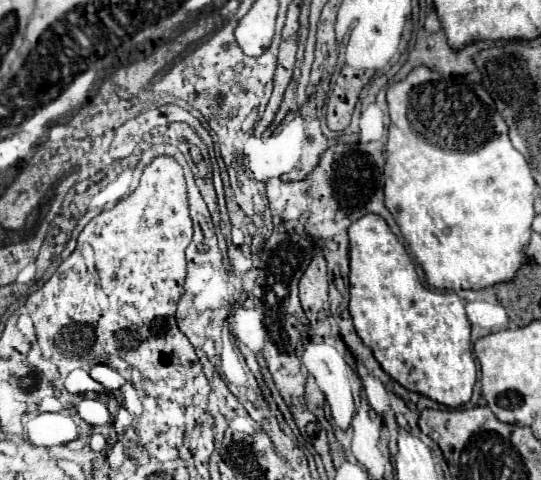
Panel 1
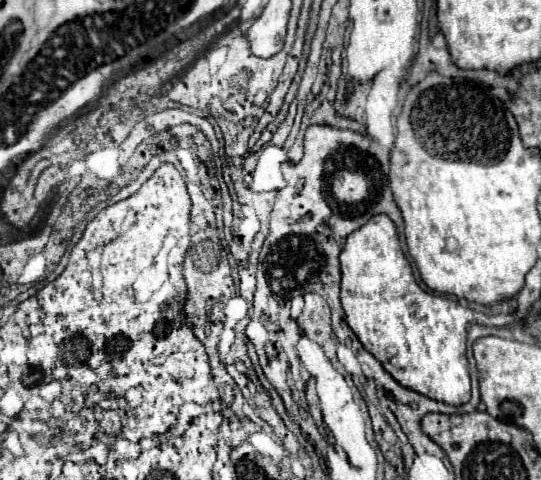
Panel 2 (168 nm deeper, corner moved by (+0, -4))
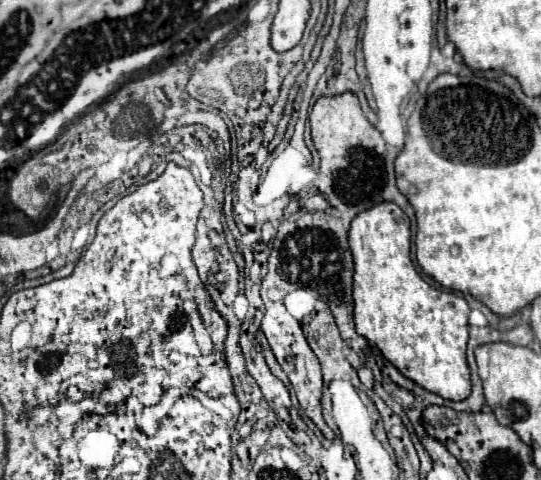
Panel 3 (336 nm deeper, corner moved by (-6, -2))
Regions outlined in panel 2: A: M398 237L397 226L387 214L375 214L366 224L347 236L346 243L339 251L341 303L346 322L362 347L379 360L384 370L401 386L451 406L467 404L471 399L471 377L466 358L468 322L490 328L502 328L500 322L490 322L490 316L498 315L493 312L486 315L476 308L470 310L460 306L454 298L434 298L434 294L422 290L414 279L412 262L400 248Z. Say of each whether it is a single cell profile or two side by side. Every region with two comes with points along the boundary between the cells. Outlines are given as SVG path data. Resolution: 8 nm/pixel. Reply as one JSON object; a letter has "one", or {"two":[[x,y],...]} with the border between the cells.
{"A":"one"}

